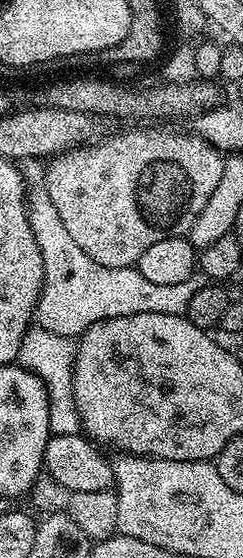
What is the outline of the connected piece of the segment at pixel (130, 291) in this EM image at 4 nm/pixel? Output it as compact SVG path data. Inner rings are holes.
M39 187L32 193L30 190L27 214L37 239L37 247L41 247L43 290L35 304L34 315L34 320L41 328L75 339L89 327L114 317L128 317L138 313L186 314L189 299L197 295L200 282L195 277L185 279L185 283L152 283L139 273L138 268L105 267L89 259L89 255L85 255L85 251L73 243L46 188Z

